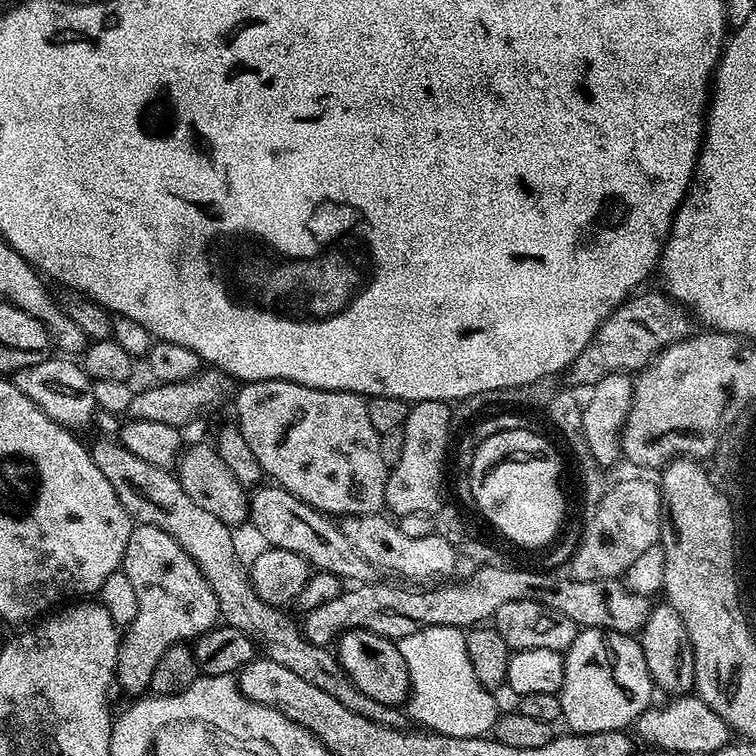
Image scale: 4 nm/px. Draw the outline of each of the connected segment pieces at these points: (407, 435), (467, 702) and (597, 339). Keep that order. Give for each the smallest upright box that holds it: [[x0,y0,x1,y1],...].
[[384,400,454,518],[398,626,496,738],[570,290,693,386]]

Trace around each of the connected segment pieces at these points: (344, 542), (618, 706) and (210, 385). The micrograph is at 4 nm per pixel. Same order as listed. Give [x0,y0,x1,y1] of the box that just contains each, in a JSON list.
[[248,487,378,584],[558,628,654,733],[126,367,238,430]]

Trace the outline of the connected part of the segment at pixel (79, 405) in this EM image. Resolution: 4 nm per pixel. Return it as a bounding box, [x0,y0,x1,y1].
[10,356,98,430]

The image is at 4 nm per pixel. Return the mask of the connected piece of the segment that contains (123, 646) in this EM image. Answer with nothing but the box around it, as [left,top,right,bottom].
[114,524,221,698]

